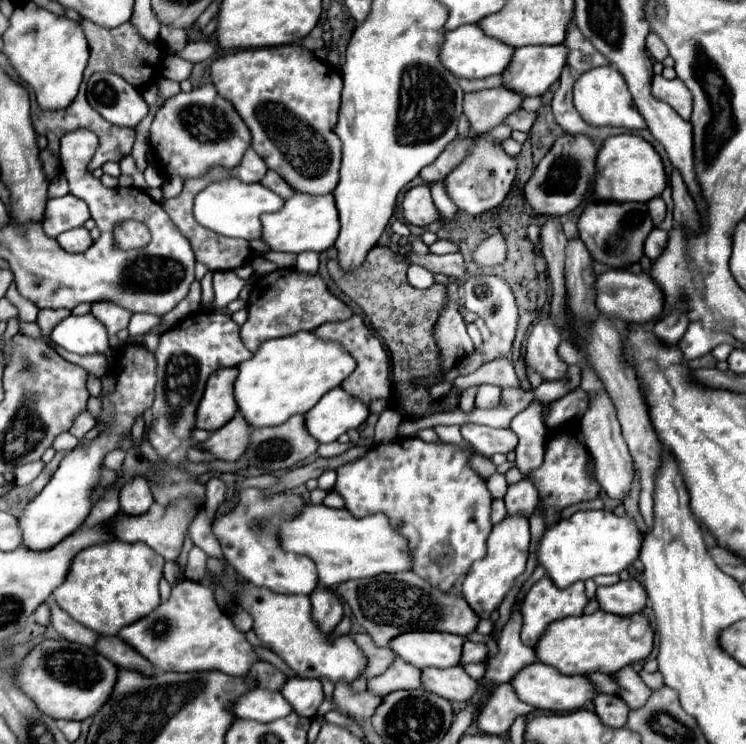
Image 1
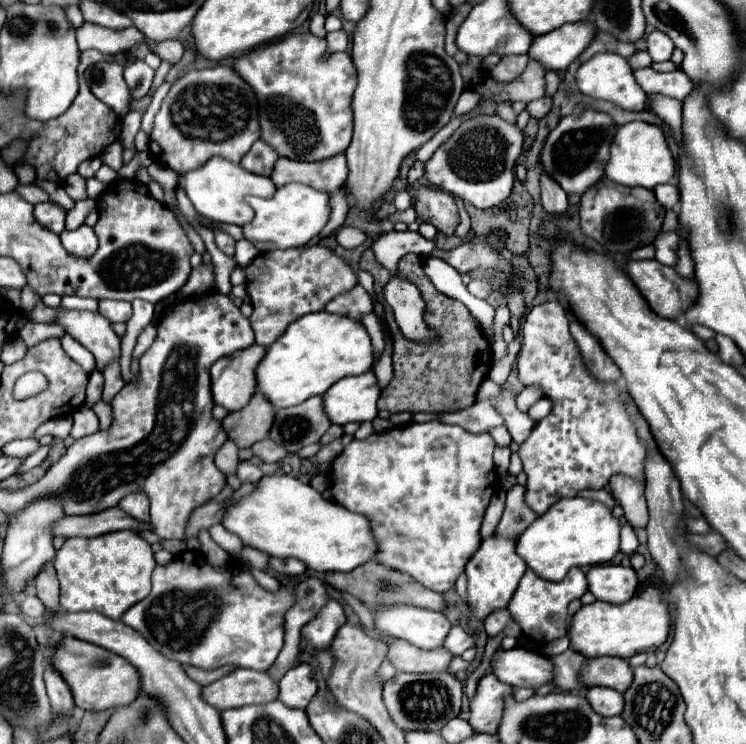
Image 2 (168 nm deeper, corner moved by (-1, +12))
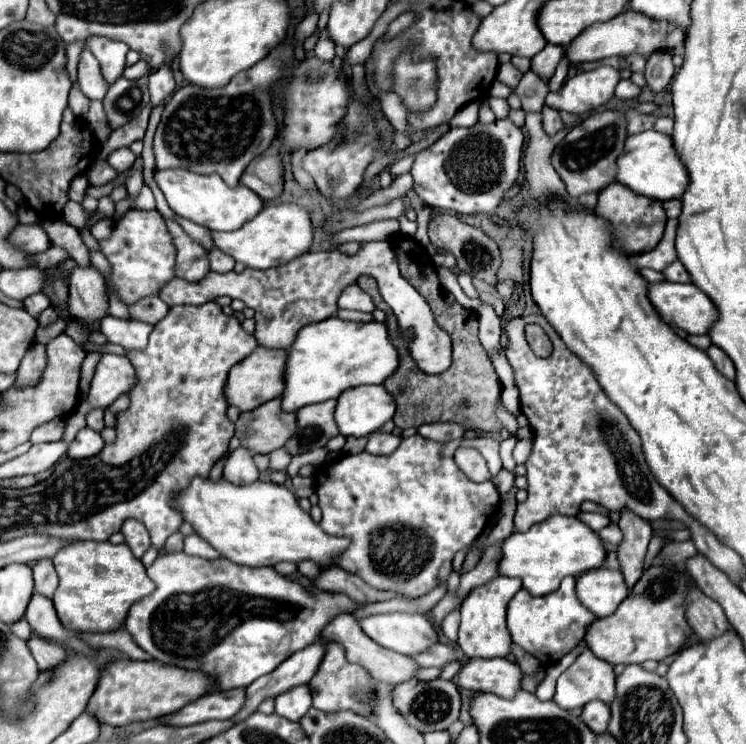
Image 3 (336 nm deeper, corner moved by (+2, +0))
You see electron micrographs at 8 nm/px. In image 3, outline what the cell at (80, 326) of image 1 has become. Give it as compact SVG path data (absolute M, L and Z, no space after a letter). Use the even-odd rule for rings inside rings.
M103 354L97 364L95 378L91 382L91 392L71 414L63 440L73 442L77 432L81 428L85 428L85 418L91 410L107 408L121 394L129 394L135 384L137 384L137 374L135 374L135 368L131 366L131 362L127 360L127 356Z

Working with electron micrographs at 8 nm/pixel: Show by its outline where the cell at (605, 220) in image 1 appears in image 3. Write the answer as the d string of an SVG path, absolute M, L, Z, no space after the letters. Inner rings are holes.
M613 182L599 192L599 202L595 206L595 214L613 224L613 246L621 248L629 254L641 254L641 252L647 252L649 248L655 248L663 236L665 222L667 222L661 200L639 196L637 192L629 190L621 182Z

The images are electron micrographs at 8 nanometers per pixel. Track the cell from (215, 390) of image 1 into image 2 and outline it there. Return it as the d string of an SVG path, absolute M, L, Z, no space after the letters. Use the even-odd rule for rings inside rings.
M252 344L250 348L238 350L232 356L214 362L212 374L212 398L214 404L228 412L244 408L256 388L256 366L262 360L266 348Z

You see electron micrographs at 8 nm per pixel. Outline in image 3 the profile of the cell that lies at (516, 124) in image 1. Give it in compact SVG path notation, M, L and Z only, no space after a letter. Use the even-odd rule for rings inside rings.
M545 106L541 114L543 114L543 128L545 128L545 132L547 132L549 136L553 136L553 134L557 134L559 130L565 128L565 124L563 124L563 120L561 120L561 116L559 116L557 110Z

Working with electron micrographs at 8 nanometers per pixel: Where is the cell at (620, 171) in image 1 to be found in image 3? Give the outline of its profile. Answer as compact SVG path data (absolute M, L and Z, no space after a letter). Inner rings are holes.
M647 130L627 138L625 152L621 160L617 160L617 170L619 170L617 182L627 184L637 194L643 194L649 198L659 198L659 200L681 198L689 186L689 174L673 146L673 138L655 130Z

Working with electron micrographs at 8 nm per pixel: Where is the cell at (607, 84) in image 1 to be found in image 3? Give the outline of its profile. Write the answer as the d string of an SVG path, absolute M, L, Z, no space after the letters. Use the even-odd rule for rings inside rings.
M609 66L579 72L573 78L567 78L557 92L549 92L545 104L559 112L587 114L605 106L613 98L619 80L619 70Z

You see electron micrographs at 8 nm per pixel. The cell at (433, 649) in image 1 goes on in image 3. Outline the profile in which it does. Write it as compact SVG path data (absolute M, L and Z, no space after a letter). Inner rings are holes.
M375 614L361 618L359 626L371 640L381 644L383 648L391 648L407 656L425 652L429 644L435 644L439 640L433 624L427 620L427 616L421 614Z

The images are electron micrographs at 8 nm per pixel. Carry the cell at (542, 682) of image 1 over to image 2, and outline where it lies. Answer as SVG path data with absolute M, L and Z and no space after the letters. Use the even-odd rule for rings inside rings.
M512 648L498 652L492 658L494 674L512 688L538 690L546 684L554 684L554 664L550 658L526 648Z

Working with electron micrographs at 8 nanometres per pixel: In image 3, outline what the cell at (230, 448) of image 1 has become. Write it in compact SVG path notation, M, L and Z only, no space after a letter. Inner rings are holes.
M281 398L269 400L251 412L241 412L235 424L235 436L241 440L241 446L253 454L269 454L283 448L295 430L295 412L285 412Z

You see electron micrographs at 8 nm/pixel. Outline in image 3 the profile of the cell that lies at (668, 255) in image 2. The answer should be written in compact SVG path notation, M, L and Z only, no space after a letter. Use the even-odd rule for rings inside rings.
M681 262L669 264L669 268L665 268L663 274L669 282L691 282L691 276L689 276L689 272L685 270L685 266Z

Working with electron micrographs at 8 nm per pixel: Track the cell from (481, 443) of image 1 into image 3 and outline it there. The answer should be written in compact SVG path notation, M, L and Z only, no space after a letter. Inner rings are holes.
M425 424L421 428L417 428L417 432L425 438L431 438L431 440L437 440L437 442L449 442L449 440L457 440L463 436L463 428L459 424Z

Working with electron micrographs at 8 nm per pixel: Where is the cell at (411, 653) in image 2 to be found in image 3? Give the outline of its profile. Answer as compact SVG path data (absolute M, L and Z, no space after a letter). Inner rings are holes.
M341 614L341 616L337 616L333 622L329 622L329 624L321 630L319 636L321 636L323 640L341 644L341 646L345 648L347 660L353 662L353 664L363 666L363 668L373 676L373 680L377 680L377 682L385 682L385 684L395 686L395 684L401 684L401 682L405 682L405 680L411 680L411 678L415 676L415 670L419 668L417 664L413 664L413 660L411 660L409 656L401 656L401 654L397 654L397 652L393 652L393 650L389 650L389 648L383 648L383 646L379 646L377 642L369 640L369 636L365 636L365 632L361 632L359 622L357 622L351 614Z

